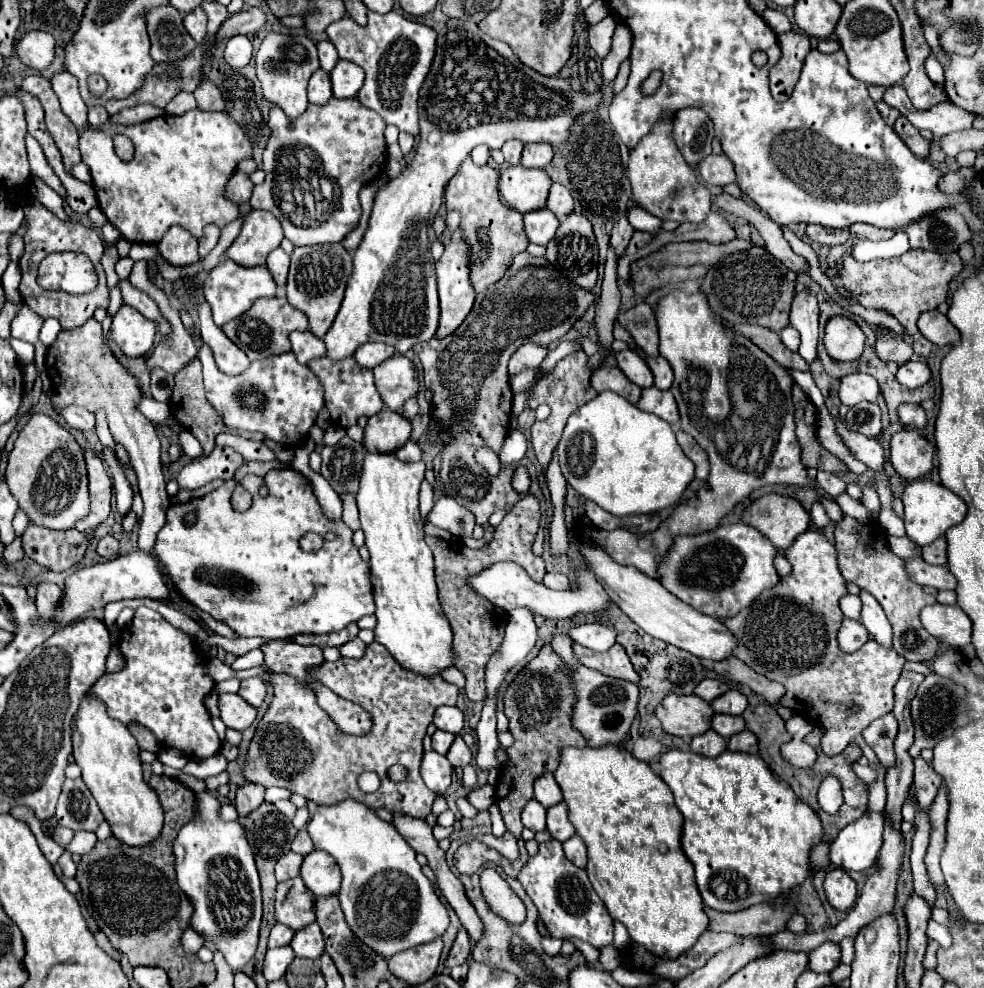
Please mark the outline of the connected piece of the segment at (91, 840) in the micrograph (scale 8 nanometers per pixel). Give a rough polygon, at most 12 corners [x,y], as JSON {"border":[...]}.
{"border":[[78,830],[66,850],[86,854],[96,844],[96,834]]}

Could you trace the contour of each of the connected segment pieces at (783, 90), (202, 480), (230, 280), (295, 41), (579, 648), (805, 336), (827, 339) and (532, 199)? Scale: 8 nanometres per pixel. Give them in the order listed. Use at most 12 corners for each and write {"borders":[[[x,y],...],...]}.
{"borders":[[[800,32],[780,34],[782,56],[770,70],[770,90],[786,100],[812,46]],[[216,446],[178,474],[180,488],[230,480],[244,464],[232,448]],[[228,258],[204,280],[218,326],[276,296],[266,266]],[[270,32],[256,54],[262,94],[288,118],[318,68],[304,34]],[[572,644],[580,664],[612,678],[640,682],[620,644],[592,652]],[[812,290],[798,292],[790,326],[802,334],[800,356],[818,358],[818,302]],[[832,316],[824,346],[838,362],[856,360],[864,332],[846,316]],[[508,166],[500,200],[518,212],[544,208],[550,176]]]}

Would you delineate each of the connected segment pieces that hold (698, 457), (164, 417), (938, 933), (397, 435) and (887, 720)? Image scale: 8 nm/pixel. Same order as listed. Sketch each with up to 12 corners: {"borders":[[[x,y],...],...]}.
{"borders":[[[686,432],[676,438],[684,454],[696,464],[696,478],[708,478],[708,454]],[[144,398],[140,412],[156,426],[168,426],[166,402]],[[928,920],[930,940],[936,940],[942,948],[952,942],[948,928]],[[382,408],[368,420],[362,446],[396,452],[410,438],[410,422]],[[892,714],[874,720],[864,740],[882,766],[894,764],[898,722]]]}

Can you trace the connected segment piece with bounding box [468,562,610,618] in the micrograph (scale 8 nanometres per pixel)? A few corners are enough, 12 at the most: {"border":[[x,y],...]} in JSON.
{"border":[[512,562],[468,576],[472,592],[506,612],[528,606],[546,618],[604,610],[590,570],[576,590],[556,592]]}

